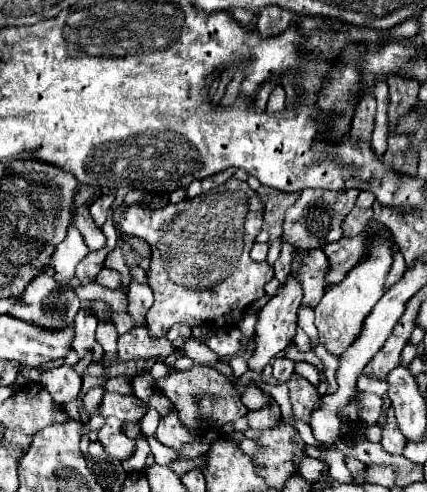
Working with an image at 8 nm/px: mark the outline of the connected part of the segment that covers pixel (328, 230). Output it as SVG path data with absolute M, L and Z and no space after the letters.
M307 189L301 191L301 197L293 207L285 213L283 223L283 237L295 247L295 249L319 249L327 243L339 241L343 237L341 223L349 215L349 211L355 207L359 189L349 191L323 191L323 189Z

